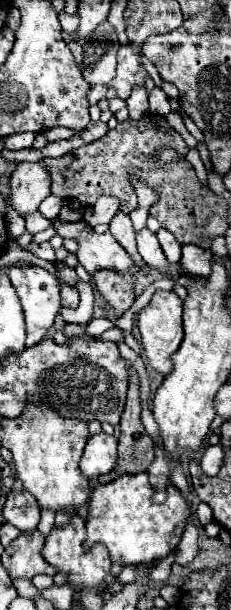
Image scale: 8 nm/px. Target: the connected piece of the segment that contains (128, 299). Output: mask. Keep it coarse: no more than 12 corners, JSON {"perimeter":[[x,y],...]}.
{"perimeter":[[99,270],[95,288],[115,312],[135,302],[135,278]]}

